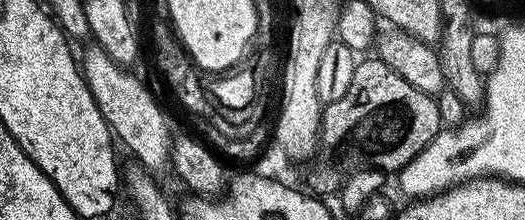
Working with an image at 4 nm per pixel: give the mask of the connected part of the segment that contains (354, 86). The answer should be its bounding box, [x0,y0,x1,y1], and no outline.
[311,58,441,194]

